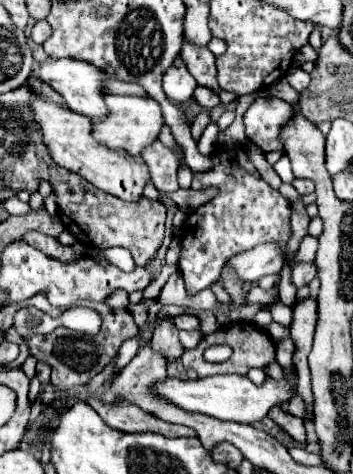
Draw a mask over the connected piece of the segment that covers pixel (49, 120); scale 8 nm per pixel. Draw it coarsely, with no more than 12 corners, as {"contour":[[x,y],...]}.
{"contour":[[32,94],[56,164],[126,202],[150,178],[140,156],[110,150],[92,122]]}

